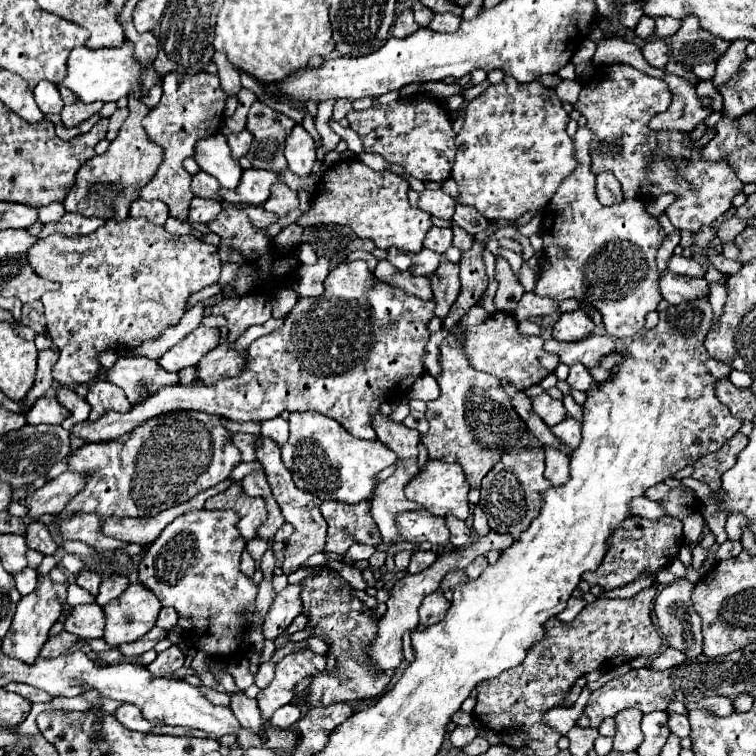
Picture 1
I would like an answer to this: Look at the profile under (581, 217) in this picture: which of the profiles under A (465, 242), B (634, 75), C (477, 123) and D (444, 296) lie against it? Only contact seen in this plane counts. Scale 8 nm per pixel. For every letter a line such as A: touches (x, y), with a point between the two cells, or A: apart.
A: apart
B: touches (589, 150)
C: touches (564, 178)
D: apart

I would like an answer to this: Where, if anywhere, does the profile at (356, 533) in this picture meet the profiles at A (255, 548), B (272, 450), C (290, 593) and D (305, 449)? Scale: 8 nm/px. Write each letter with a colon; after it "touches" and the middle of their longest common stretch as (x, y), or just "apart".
A: apart
B: touches (326, 525)
C: apart
D: touches (346, 502)

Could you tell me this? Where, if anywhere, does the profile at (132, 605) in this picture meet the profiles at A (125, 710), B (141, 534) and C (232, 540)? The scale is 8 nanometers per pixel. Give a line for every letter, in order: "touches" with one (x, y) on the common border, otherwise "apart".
A: apart
B: apart
C: touches (150, 591)

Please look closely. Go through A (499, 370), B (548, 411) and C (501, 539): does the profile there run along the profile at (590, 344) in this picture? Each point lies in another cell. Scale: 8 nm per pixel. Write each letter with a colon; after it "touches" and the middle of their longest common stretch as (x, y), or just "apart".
A: touches (550, 352)
B: apart
C: apart

